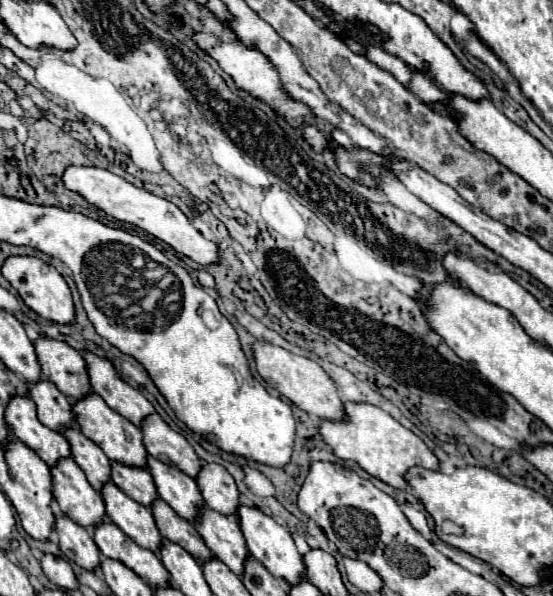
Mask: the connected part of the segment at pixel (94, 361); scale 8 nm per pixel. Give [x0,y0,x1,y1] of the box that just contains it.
[83,353,155,427]

